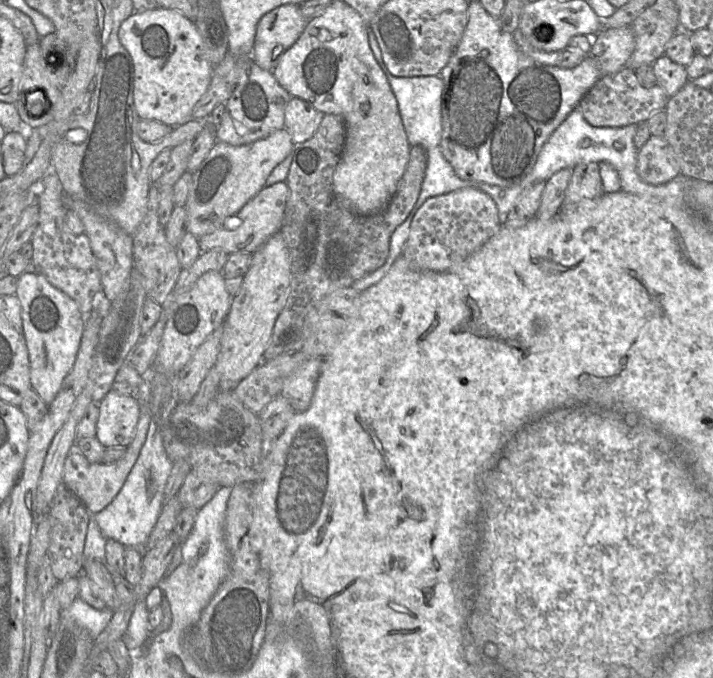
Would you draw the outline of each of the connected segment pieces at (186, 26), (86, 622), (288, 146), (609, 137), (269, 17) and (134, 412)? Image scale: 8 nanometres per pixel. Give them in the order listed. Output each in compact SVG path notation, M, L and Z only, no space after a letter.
M157 7L134 12L121 24L118 35L133 61L133 98L139 118L171 127L190 121L194 107L210 86L214 69L194 21L176 10Z
M77 597L71 606L63 610L60 614L60 623L73 622L87 629L95 638L109 624L115 611L105 608L94 609L81 598Z
M285 127L249 144L217 142L200 167L193 172L184 205L188 215L187 232L200 238L223 227L227 218L236 217L262 190L272 170L288 155L293 154L295 146Z
M576 107L544 144L533 169L520 183L503 187L477 182L472 187L485 192L493 199L501 219L506 217L511 211L522 192L533 184L547 181L556 172L566 168L573 169L581 163L606 162L617 170L621 182L621 190L636 195L663 197L668 201L685 202L687 177L678 175L673 180L657 186L646 184L639 178L636 172L638 149L634 145L634 136L637 128L638 124L631 124L624 127L591 126L585 120L580 108Z
M284 4L266 13L256 27L252 60L272 71L282 54L300 37L307 21L298 4Z
M111 389L98 407L96 438L105 448L128 447L135 437L140 419L140 404L136 397Z

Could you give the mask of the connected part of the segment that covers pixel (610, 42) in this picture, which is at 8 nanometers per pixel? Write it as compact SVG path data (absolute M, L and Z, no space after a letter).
M630 26L601 30L593 37L589 55L599 65L603 76L617 73L626 66L635 49L635 37Z

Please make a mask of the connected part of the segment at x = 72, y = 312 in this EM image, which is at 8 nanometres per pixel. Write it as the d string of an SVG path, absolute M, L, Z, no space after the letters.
M38 272L18 276L16 295L21 303L23 331L30 360L32 389L48 406L56 398L71 372L80 348L85 317L75 300L54 287Z

